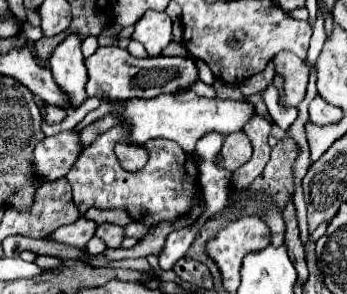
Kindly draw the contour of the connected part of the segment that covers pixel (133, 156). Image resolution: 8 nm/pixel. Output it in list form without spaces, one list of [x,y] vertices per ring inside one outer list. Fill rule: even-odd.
[[[120,144],[114,148],[116,150],[116,156],[122,164],[122,168],[127,171],[136,171],[143,168],[148,160],[148,154],[144,148],[138,148],[138,146],[128,146],[128,144]]]

